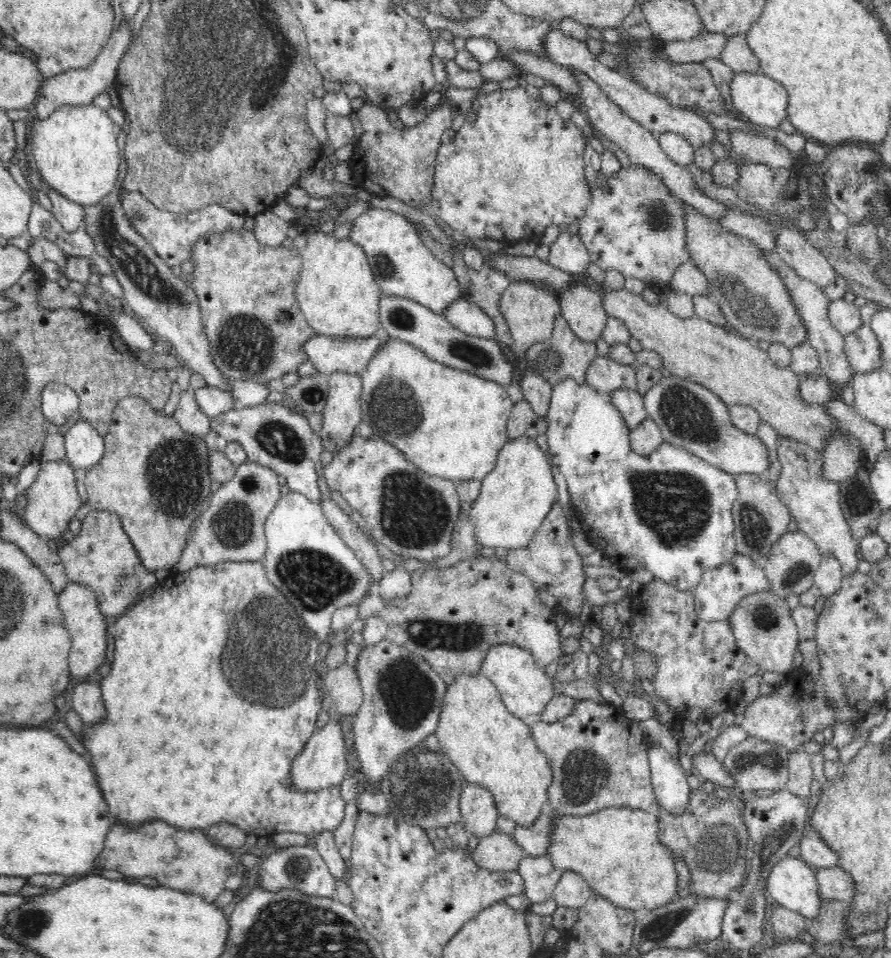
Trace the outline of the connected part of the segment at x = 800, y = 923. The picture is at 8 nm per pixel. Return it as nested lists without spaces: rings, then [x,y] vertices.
[[[771,904],[767,918],[770,918],[770,926],[778,940],[804,937],[808,920],[796,911],[783,908],[782,905]]]

